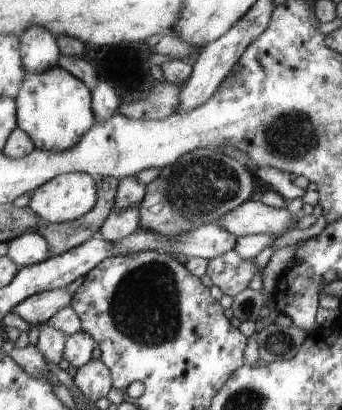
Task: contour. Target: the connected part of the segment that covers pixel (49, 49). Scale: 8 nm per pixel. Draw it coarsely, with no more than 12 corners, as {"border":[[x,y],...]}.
{"border":[[33,24],[18,38],[26,72],[59,65],[59,40]]}

